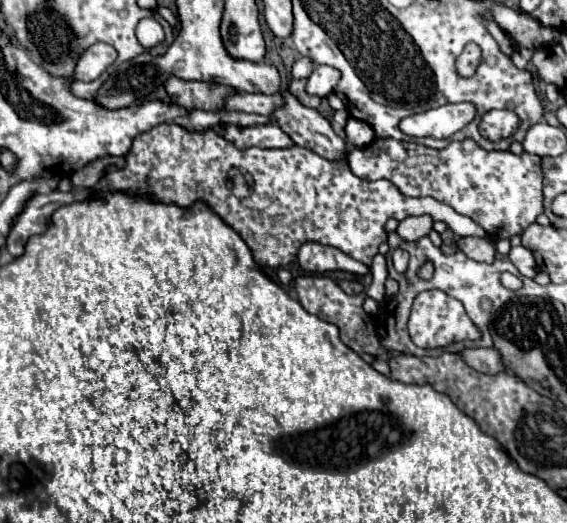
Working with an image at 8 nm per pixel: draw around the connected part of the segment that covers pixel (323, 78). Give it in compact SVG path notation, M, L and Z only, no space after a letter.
M316 65L312 75L308 77L308 85L306 91L310 95L318 95L318 97L326 97L334 91L334 87L338 85L342 73L330 65Z

